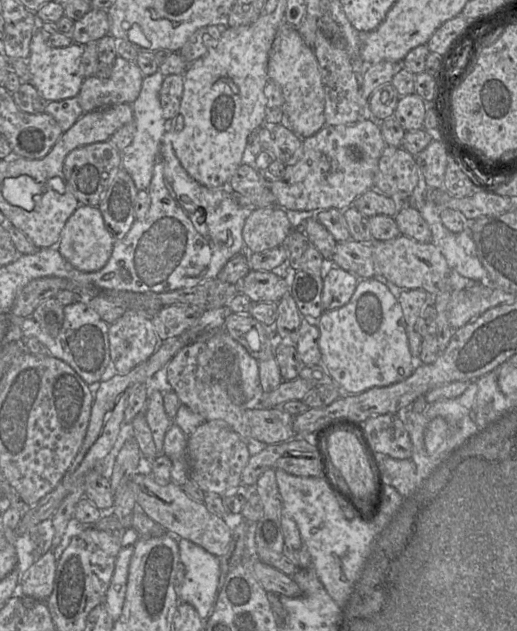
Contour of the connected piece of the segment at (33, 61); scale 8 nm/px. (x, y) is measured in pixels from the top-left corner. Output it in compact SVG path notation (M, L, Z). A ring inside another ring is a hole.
M38 25L30 42L28 64L31 72L31 83L38 93L48 102L76 97L84 81L80 73L80 62L84 53L84 44L71 44L66 47L52 47L47 43L50 34Z

